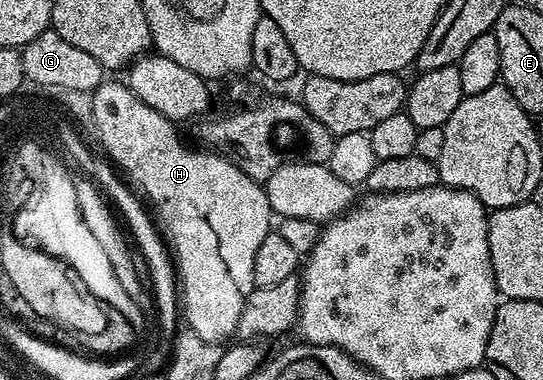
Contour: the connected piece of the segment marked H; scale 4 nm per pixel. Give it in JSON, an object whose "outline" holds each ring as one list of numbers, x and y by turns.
{"outline":[[102,81,91,95,91,126,97,129,97,138,106,150,104,153,122,171,125,169,129,173,128,181,142,195,145,193,149,197,150,207,153,205,157,209,155,218,163,231,164,241,171,251,179,275,179,298,183,303,184,321,185,318,189,321,186,322,188,329,203,336,203,340,208,342,224,343,224,338,231,338,236,333,238,318,245,310,245,297,254,287,255,248,267,230,267,226,264,226,265,218,261,215,267,210,264,185,258,179,247,176,238,163,229,161,220,152,210,152,205,148,192,150,185,146,184,140,177,135,178,127,143,103,124,81]]}

